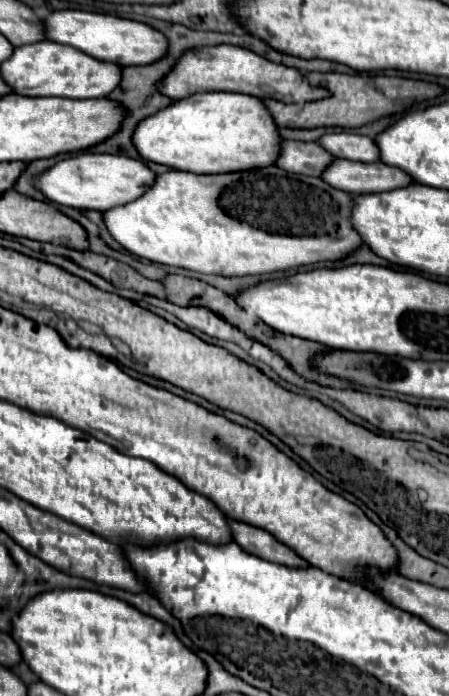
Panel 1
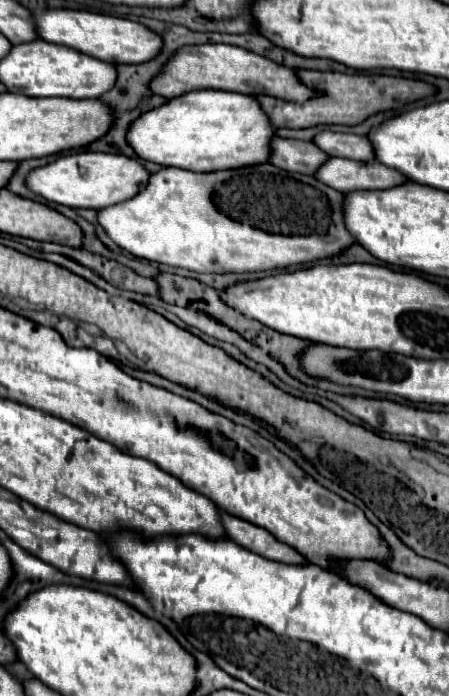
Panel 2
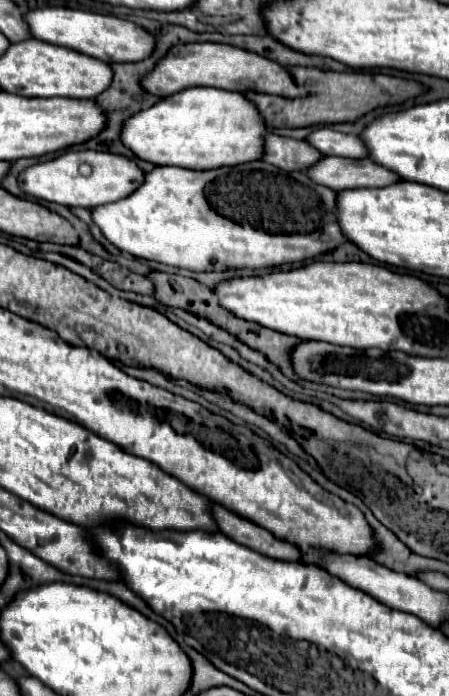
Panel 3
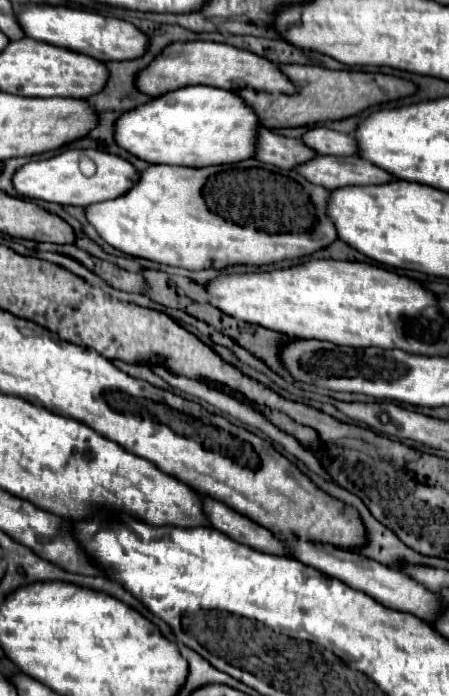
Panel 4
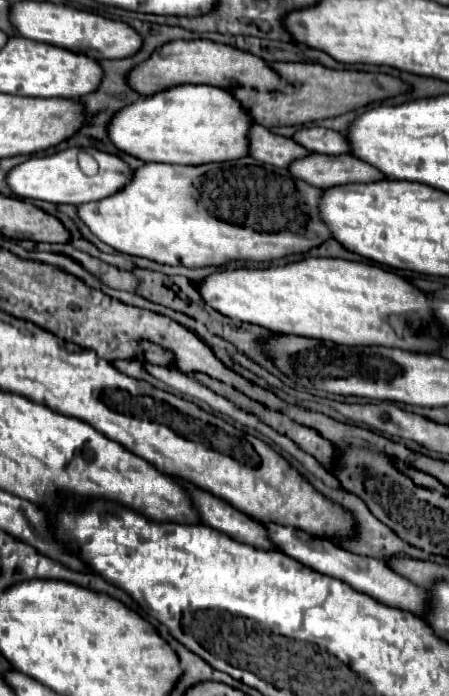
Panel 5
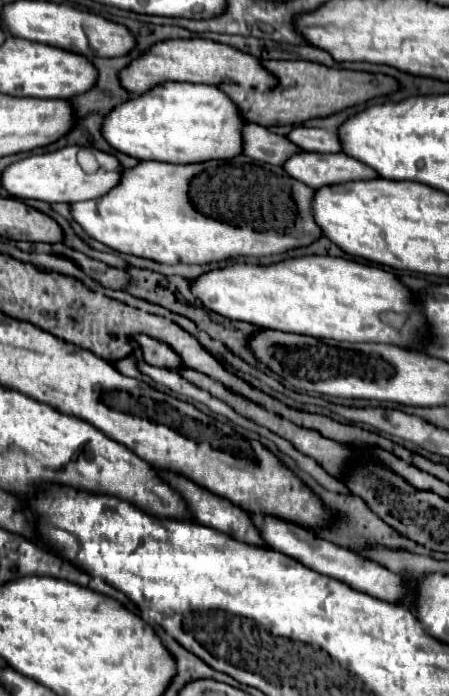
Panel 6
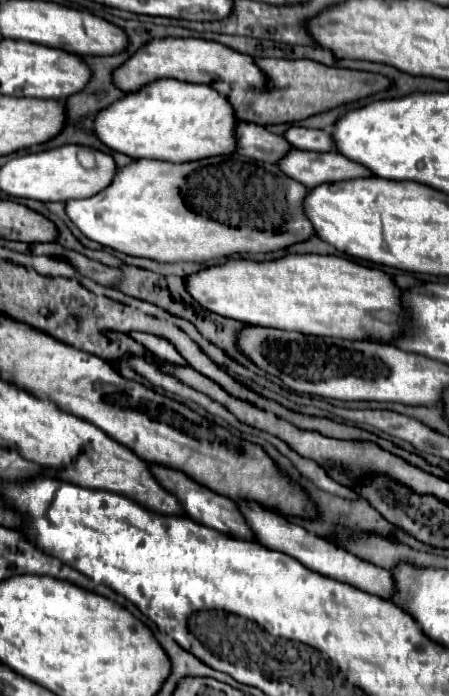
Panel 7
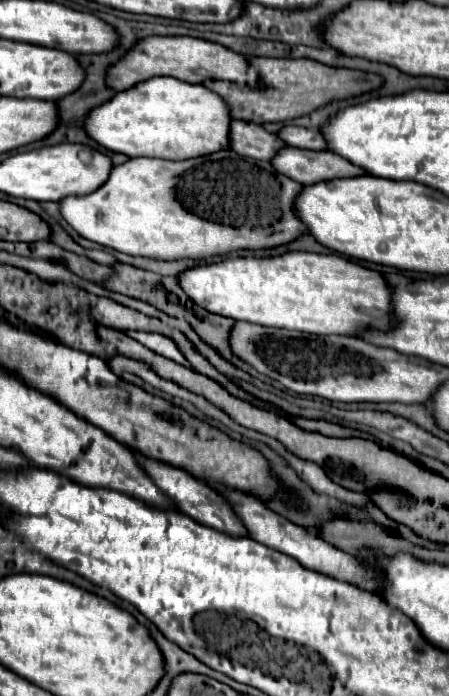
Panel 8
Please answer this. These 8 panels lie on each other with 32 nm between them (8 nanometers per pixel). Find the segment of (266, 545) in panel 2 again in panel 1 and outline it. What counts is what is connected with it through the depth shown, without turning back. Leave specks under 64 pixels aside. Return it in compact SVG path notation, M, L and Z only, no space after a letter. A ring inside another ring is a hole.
M228 520L228 522L230 522L230 528L234 532L234 542L242 550L248 550L248 554L254 554L258 558L264 558L266 562L282 564L288 568L308 568L310 566L294 550L290 550L282 542L274 540L272 534L268 534L260 528L242 524L242 522L234 522L234 520Z

